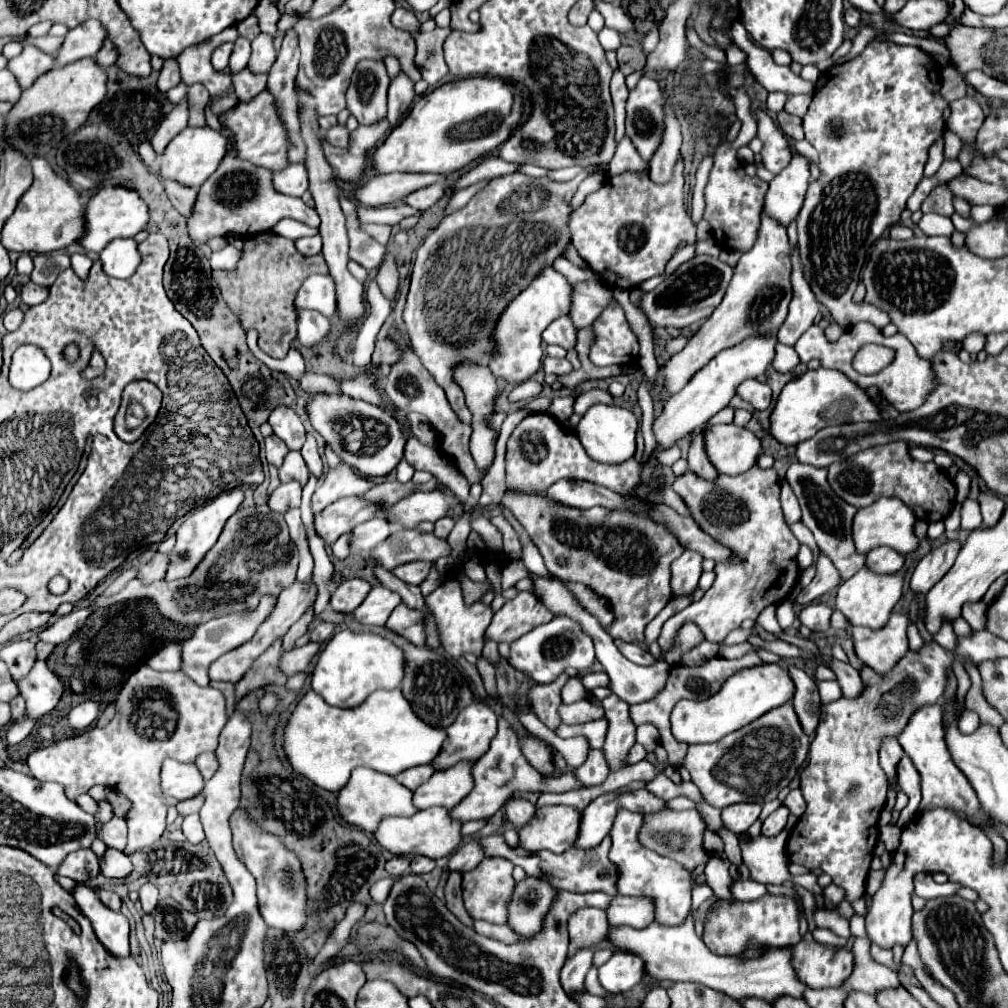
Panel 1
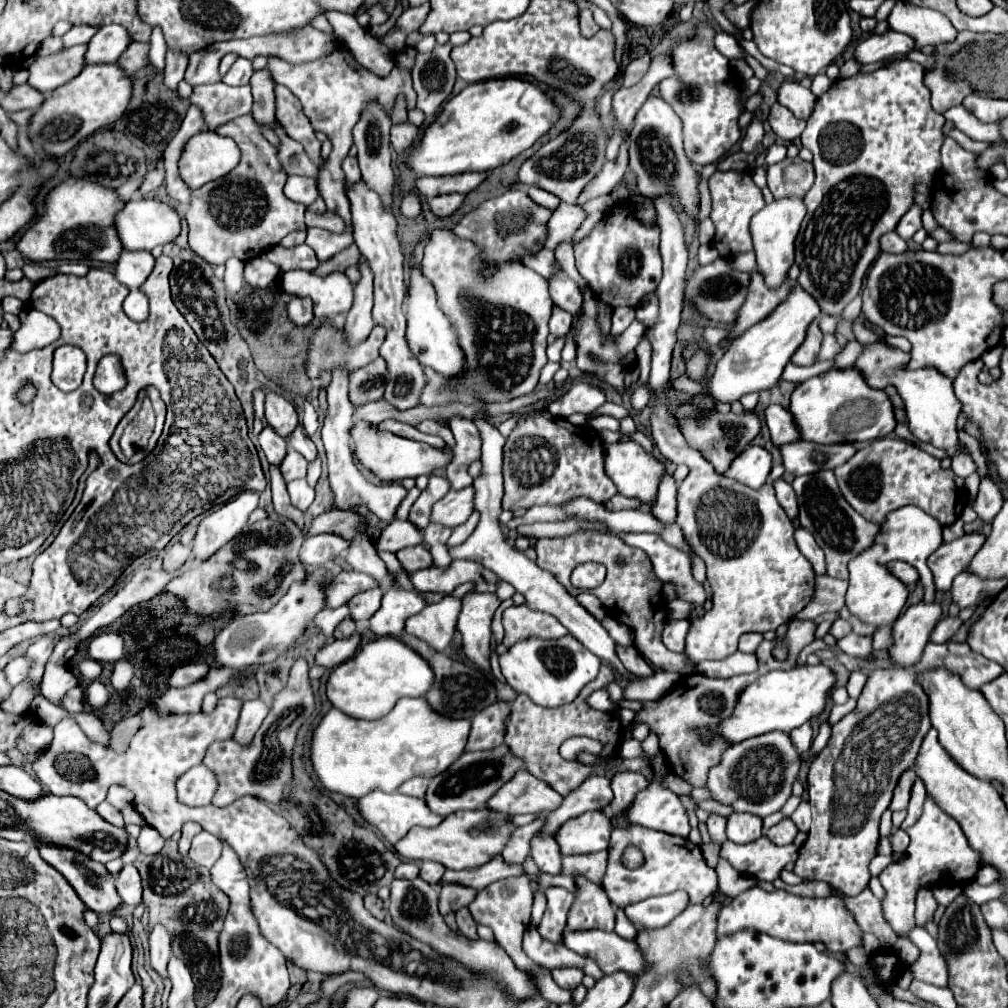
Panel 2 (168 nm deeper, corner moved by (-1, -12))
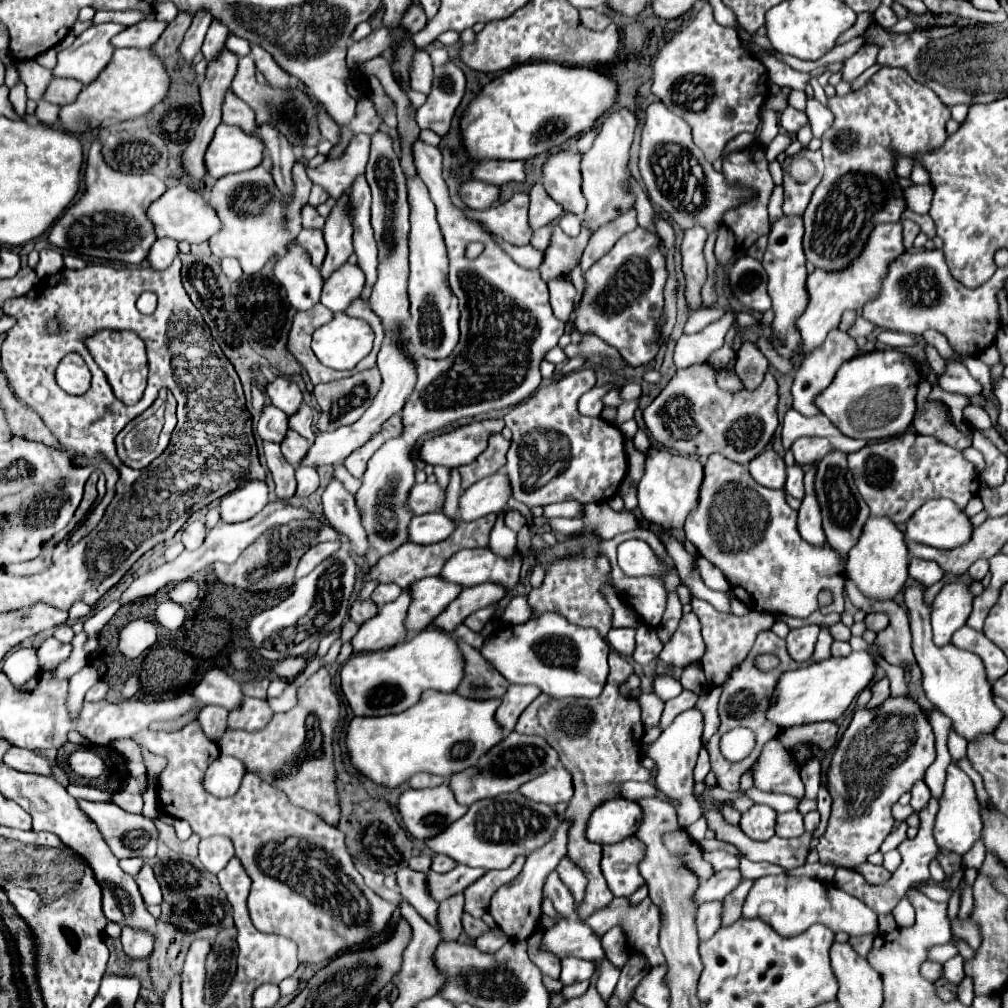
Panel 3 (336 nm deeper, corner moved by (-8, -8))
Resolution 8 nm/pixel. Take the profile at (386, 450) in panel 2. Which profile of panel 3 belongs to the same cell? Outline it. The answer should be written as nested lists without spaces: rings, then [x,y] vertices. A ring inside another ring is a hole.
[[[483,420],[455,428],[447,434],[439,434],[423,442],[419,448],[419,460],[431,466],[447,468],[469,464],[485,450],[487,436],[491,432],[501,432],[503,426],[503,420]]]

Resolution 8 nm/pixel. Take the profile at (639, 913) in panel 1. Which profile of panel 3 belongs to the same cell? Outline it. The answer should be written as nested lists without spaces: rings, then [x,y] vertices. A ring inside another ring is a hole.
[[[721,870],[715,876],[711,876],[709,880],[701,882],[697,892],[693,894],[693,902],[695,904],[703,904],[703,902],[713,902],[713,900],[721,900],[725,898],[725,894],[729,894],[737,884],[741,882],[741,874],[739,870]]]

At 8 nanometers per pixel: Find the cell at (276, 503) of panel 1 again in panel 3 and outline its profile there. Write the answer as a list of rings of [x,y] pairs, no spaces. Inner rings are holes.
[[[299,466],[297,468],[297,496],[307,498],[319,488],[319,476],[313,468],[309,466]]]

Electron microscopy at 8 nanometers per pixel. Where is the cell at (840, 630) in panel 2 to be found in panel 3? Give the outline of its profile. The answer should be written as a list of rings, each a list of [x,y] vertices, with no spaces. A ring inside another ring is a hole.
[[[867,614],[863,622],[865,622],[865,626],[867,626],[869,630],[879,632],[879,630],[883,630],[883,628],[887,626],[887,616],[885,616],[885,614]]]

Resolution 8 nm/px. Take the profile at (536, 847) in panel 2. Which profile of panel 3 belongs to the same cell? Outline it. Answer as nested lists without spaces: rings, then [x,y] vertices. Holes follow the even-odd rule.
[[[567,856],[561,858],[561,862],[557,864],[555,872],[559,874],[559,878],[565,882],[565,886],[573,892],[575,896],[575,904],[581,902],[583,894],[585,894],[585,876],[581,874],[581,868],[577,868]]]

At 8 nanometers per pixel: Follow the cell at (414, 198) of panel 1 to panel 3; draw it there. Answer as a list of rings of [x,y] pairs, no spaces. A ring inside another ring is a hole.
[[[467,180],[459,190],[459,198],[465,202],[467,208],[483,210],[483,208],[489,208],[497,202],[499,186],[485,184],[479,180]]]

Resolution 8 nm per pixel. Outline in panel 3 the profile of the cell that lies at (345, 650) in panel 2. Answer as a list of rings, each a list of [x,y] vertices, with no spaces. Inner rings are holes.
[[[403,590],[403,594],[395,602],[389,602],[387,606],[379,608],[373,620],[361,624],[359,632],[351,640],[353,652],[373,652],[403,642],[407,638],[403,618],[407,614],[409,600],[409,592]]]

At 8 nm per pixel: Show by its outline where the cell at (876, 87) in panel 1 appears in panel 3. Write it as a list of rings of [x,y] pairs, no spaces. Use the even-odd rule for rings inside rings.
[[[883,66],[877,74],[873,74],[871,80],[857,92],[829,98],[827,106],[833,112],[835,122],[821,136],[825,174],[803,214],[805,220],[803,250],[807,260],[815,268],[827,272],[839,272],[849,268],[851,262],[861,254],[875,226],[901,220],[907,202],[903,196],[903,188],[899,186],[895,176],[895,162],[899,156],[913,158],[915,154],[927,154],[941,148],[947,140],[945,124],[951,120],[951,112],[929,88],[925,88],[909,74],[905,74],[903,68],[889,68],[889,66]]]

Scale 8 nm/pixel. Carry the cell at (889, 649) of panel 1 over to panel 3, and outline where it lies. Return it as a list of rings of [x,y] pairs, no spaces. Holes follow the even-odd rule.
[[[953,582],[945,584],[941,592],[931,602],[931,626],[933,626],[933,644],[949,644],[955,630],[965,624],[969,616],[973,596],[967,592],[967,584]]]

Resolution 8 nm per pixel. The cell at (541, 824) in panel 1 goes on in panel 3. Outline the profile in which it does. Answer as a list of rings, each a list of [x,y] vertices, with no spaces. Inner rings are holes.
[[[613,798],[599,804],[585,828],[585,836],[597,844],[615,844],[637,830],[637,818],[641,818],[641,808],[637,802],[625,798]]]

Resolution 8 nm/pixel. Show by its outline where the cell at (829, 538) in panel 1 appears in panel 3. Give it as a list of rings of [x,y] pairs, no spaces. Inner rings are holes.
[[[833,450],[833,454],[827,454],[827,458],[823,458],[817,464],[813,490],[815,490],[817,502],[821,506],[823,530],[825,530],[827,542],[829,542],[829,546],[833,550],[837,550],[841,554],[841,558],[845,558],[849,554],[849,550],[861,538],[861,530],[863,530],[863,526],[865,526],[865,522],[869,518],[869,506],[865,504],[865,500],[857,492],[851,470],[847,468],[847,454],[845,452]]]

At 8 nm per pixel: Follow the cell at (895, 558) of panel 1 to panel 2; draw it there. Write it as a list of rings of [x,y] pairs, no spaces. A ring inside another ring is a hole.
[[[890,562],[890,564],[886,564],[888,566],[888,570],[898,578],[898,580],[902,580],[904,584],[914,584],[914,582],[918,582],[918,570],[914,570],[914,566],[910,566],[910,564],[906,564],[906,562]]]

